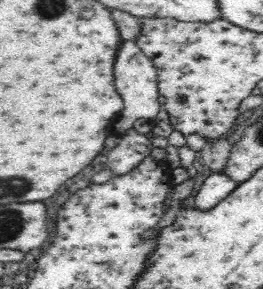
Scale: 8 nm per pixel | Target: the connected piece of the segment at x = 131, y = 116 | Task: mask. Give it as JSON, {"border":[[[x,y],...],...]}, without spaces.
{"border":[[[124,40],[120,44],[118,54],[116,54],[116,62],[114,62],[114,76],[116,76],[116,88],[124,100],[124,112],[120,112],[120,116],[124,120],[114,122],[112,134],[124,134],[133,127],[138,118],[154,120],[160,114],[163,106],[158,101],[160,91],[157,87],[159,82],[156,68],[153,66],[152,60],[149,60],[141,52],[136,42]]]}

